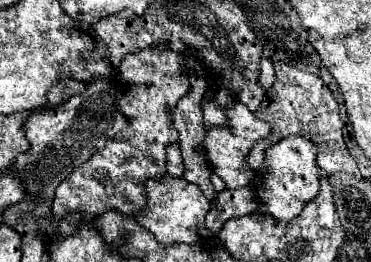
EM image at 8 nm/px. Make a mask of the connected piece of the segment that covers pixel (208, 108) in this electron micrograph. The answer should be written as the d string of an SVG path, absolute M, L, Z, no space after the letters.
M202 103L202 113L204 113L204 129L212 127L212 123L224 123L224 107L216 107L212 103Z

